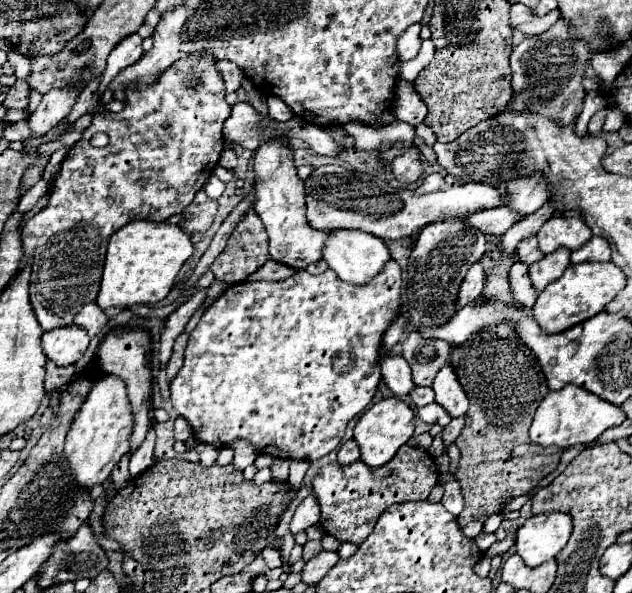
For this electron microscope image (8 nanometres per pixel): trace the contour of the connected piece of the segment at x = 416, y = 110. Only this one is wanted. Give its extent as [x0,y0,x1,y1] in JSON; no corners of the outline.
[394,79,426,127]

